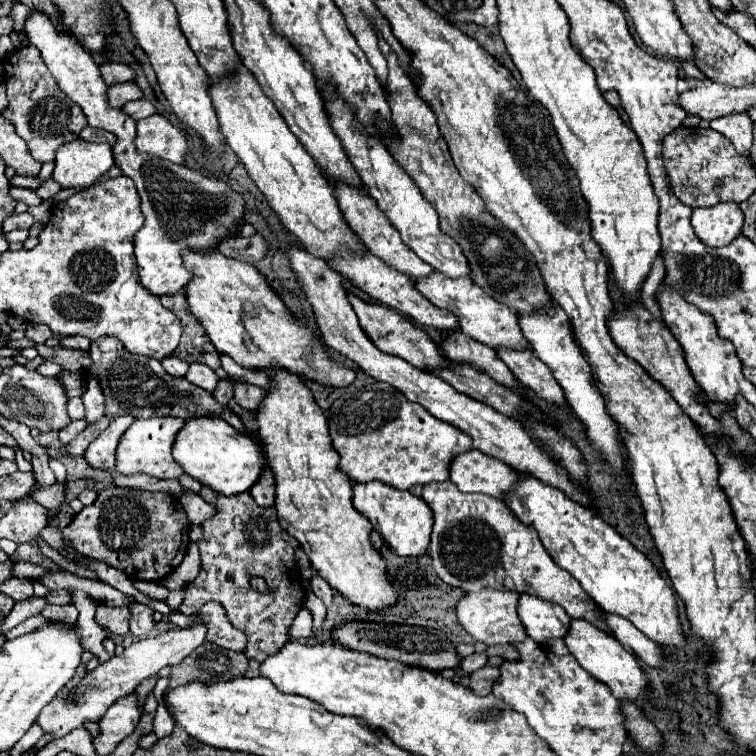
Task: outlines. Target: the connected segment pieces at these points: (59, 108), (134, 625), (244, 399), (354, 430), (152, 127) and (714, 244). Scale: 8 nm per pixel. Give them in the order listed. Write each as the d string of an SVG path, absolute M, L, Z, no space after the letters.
M35 46L19 48L9 54L3 60L3 72L9 98L9 108L3 112L3 118L15 126L17 134L27 142L27 148L35 160L55 160L57 148L77 140L79 132L87 126L85 114L73 100L69 100L69 96L65 96L65 92L61 92Z
M133 602L133 604L129 604L129 610L131 610L131 632L139 638L145 638L149 634L149 630L155 626L153 608L147 604Z
M235 382L235 402L249 412L257 412L261 400L265 398L265 390L253 384L239 384Z
M373 382L355 392L345 392L341 398L333 402L327 418L329 418L333 446L341 456L339 468L353 482L381 480L385 484L391 484L393 488L409 490L415 484L449 480L449 466L453 458L471 450L471 438L465 432L453 428L451 424L445 424L443 420L437 420L435 416L425 412L425 408L409 402L399 390L383 382Z
M161 114L137 122L135 144L141 152L161 156L175 164L185 164L187 136Z
M721 202L713 208L693 210L691 224L703 244L711 248L721 248L741 234L743 216L737 204Z

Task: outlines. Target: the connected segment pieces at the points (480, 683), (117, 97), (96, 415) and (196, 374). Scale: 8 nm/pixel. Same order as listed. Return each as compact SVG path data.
M483 666L479 670L475 670L471 676L469 676L469 688L479 694L479 696L485 696L491 692L491 686L495 684L495 680L499 678L501 670L495 668L495 666Z
M135 82L115 84L109 88L107 94L109 94L109 104L113 104L113 108L123 108L127 102L143 98L143 92Z
M93 376L87 378L87 392L83 394L83 404L85 404L87 424L97 422L105 414L105 398L103 398L97 378L93 378Z
M193 362L193 364L189 366L189 372L187 372L185 378L187 378L189 382L197 384L199 388L207 390L207 392L213 392L215 386L217 386L217 382L219 382L219 376L217 376L209 366L199 364L199 362Z

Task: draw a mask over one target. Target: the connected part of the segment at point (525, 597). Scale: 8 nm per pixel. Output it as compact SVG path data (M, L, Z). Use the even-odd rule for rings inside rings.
M521 594L519 598L519 618L525 624L527 634L539 644L551 638L565 638L571 622L563 608L529 594Z

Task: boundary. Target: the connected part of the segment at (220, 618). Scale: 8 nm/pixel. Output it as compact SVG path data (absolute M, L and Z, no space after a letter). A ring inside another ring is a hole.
M217 602L205 604L201 608L199 616L201 616L201 624L207 626L207 640L209 642L213 642L221 648L233 650L233 652L245 650L247 636L241 630L237 630L233 624L229 624L225 612L221 610L221 604L217 604Z

